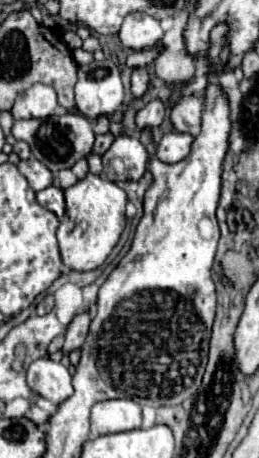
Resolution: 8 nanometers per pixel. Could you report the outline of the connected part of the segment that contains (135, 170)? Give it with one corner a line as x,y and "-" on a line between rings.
117,136
111,148
101,156
103,164
109,168
113,158
121,158
123,162
123,174
115,174
121,180
139,180
147,170
147,150
145,146
133,138
133,136

